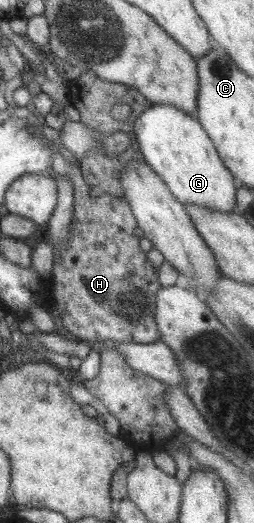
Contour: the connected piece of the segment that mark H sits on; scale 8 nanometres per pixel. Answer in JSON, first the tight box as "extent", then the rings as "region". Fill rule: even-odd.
{"extent":[50,152,161,345],"region":[[[53,152],[53,156],[50,156],[50,168],[59,176],[66,176],[71,183],[73,189],[73,204],[72,215],[68,226],[68,237],[64,247],[60,247],[60,242],[55,239],[51,239],[52,250],[52,268],[51,268],[51,298],[53,299],[55,310],[57,310],[57,318],[63,326],[63,331],[69,332],[78,340],[82,340],[93,345],[103,343],[105,340],[111,340],[111,342],[133,342],[135,344],[151,344],[151,342],[159,341],[158,332],[155,326],[155,319],[153,318],[154,300],[157,289],[161,287],[159,281],[157,281],[157,268],[151,267],[149,261],[146,259],[146,253],[141,251],[138,247],[137,237],[131,235],[132,230],[136,227],[136,222],[133,218],[133,213],[129,208],[129,205],[123,198],[114,197],[109,193],[105,193],[101,197],[92,197],[90,195],[90,187],[81,177],[80,170],[70,164],[59,152]]]}

